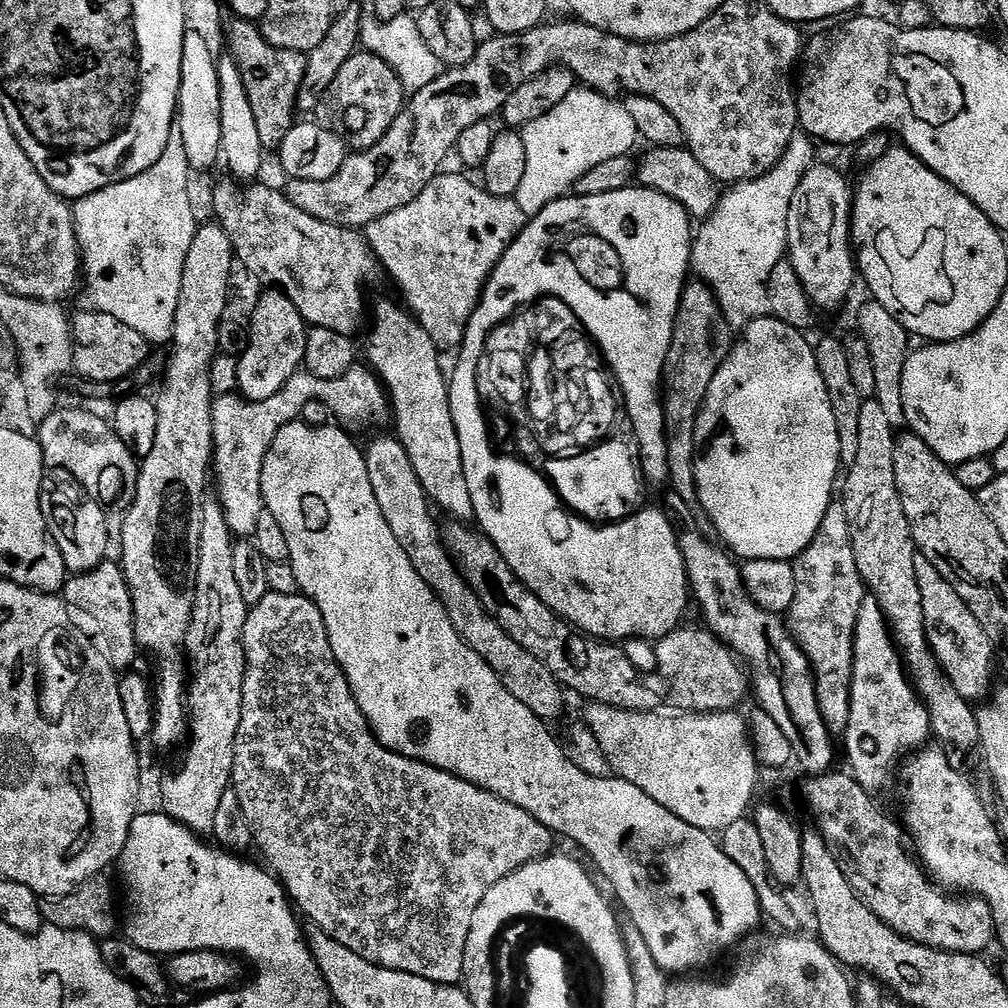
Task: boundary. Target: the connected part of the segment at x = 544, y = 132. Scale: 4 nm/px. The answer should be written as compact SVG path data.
M577 86L550 110L550 114L542 114L535 122L530 122L522 129L526 142L526 175L522 178L522 186L518 193L520 209L525 217L537 216L550 202L560 200L575 189L578 178L587 174L594 166L607 162L609 158L622 158L629 155L632 147L638 144L636 127L630 114L626 114L623 103L619 99L604 96L592 88Z

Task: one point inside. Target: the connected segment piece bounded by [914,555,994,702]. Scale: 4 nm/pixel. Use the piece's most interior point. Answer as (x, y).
(960, 645)

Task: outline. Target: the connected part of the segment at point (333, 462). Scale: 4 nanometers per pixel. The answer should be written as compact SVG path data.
M293 422L282 426L266 454L264 463L260 465L260 489L264 495L264 507L267 512L274 514L278 518L278 526L282 526L282 534L286 534L286 546L290 546L288 559L294 570L294 577L297 578L297 586L303 595L318 606L318 610L324 619L326 634L330 638L330 646L334 650L334 658L340 664L344 676L348 679L350 690L362 710L362 714L368 719L368 725L372 728L376 740L384 748L391 752L396 752L399 756L405 756L411 760L421 760L424 764L434 766L443 772L449 772L459 776L462 780L468 780L471 784L485 788L493 796L500 796L503 800L509 800L514 806L526 810L541 826L541 829L557 832L560 836L565 836L568 840L573 840L576 844L581 844L584 848L592 848L600 840L600 823L604 820L604 804L600 801L601 781L596 780L590 774L582 774L574 762L566 758L561 741L556 740L548 733L549 725L545 721L539 720L514 694L510 694L500 685L500 680L478 658L478 654L469 652L464 647L461 640L449 639L448 648L452 652L436 652L444 644L444 632L436 628L436 612L438 616L438 605L436 595L418 578L418 570L410 566L410 558L398 546L398 538L390 534L390 526L386 526L386 518L382 518L382 510L378 510L378 498L374 498L374 489L370 486L370 474L366 470L364 452L352 440L345 429L339 426L312 427L301 422Z

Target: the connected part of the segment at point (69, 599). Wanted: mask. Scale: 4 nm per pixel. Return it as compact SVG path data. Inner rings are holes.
M106 558L94 570L73 575L71 578L65 580L62 597L69 610L72 628L75 629L76 632L77 630L80 631L81 634L84 635L85 638L89 640L88 644L91 645L91 647L95 649L97 652L100 652L102 656L106 658L108 662L110 662L110 666L115 668L115 670L128 670L131 669L133 665L135 665L132 663L134 663L136 660L136 652L138 653L138 645L136 643L136 624L132 621L132 595L130 594L130 590L128 589L128 583L126 582L126 578L124 577L123 567L121 567L121 565L117 563L115 559Z

